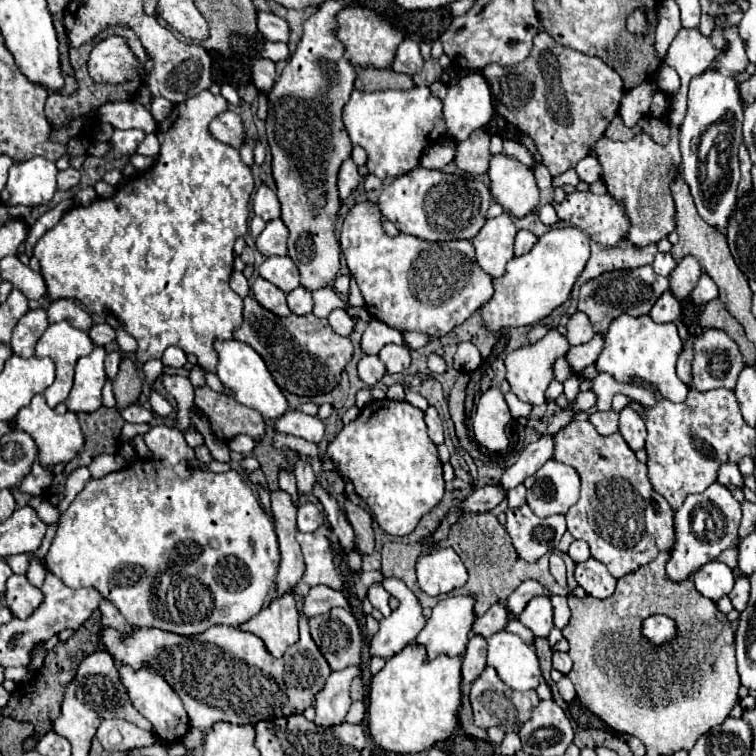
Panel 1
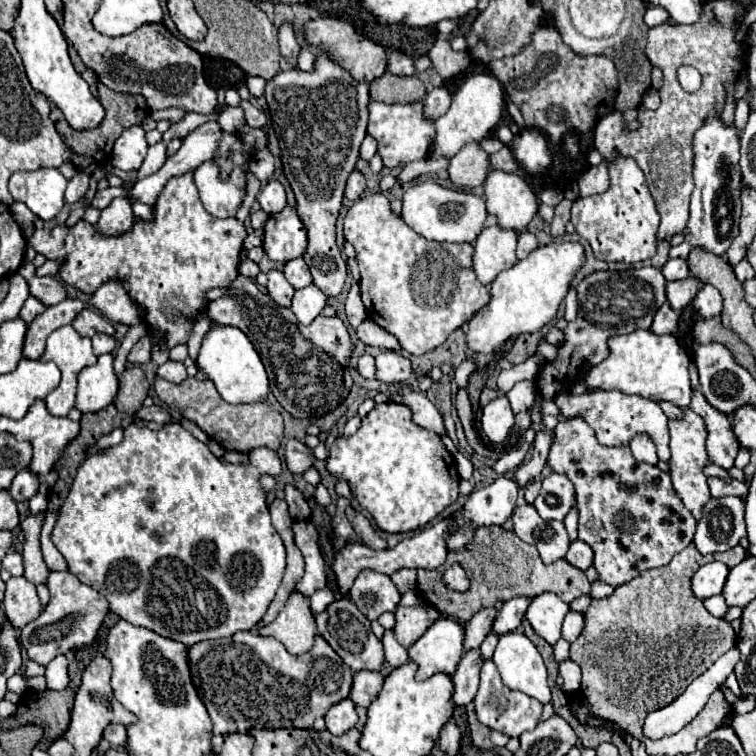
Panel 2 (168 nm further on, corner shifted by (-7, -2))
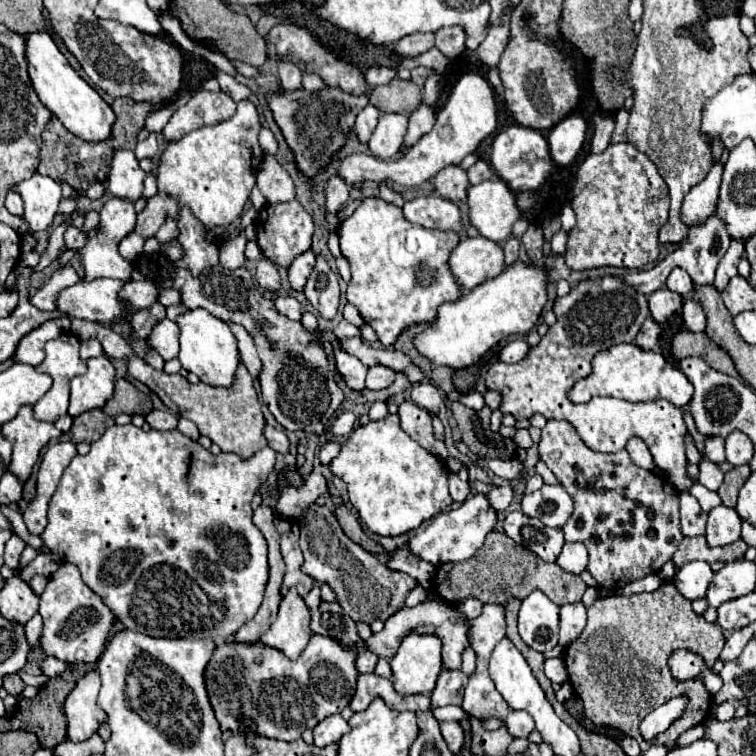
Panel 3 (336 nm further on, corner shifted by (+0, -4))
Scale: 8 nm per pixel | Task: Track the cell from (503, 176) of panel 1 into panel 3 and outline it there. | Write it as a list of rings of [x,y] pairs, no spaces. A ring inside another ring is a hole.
[[[499,178],[481,182],[467,190],[469,222],[479,230],[483,238],[493,242],[507,240],[511,236],[511,226],[519,220],[521,212],[515,204],[515,194]]]

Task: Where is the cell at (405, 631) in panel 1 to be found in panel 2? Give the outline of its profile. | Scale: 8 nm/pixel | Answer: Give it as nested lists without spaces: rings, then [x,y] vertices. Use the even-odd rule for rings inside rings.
[[[344,698],[340,700],[338,704],[334,704],[328,714],[324,716],[326,720],[326,728],[332,732],[332,734],[342,734],[350,728],[356,728],[358,724],[358,714],[356,714],[356,704],[352,702],[352,698]]]

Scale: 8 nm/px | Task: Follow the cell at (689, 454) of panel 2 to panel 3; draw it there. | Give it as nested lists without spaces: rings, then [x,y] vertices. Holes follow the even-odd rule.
[[[689,492],[679,494],[681,500],[681,534],[683,536],[701,536],[707,526],[707,512],[701,510],[695,496]]]

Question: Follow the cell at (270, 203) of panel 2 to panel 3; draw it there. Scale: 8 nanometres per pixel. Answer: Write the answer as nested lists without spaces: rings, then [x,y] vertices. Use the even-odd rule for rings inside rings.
[[[265,156],[257,170],[257,188],[271,204],[295,200],[295,184],[289,172],[275,160],[275,156]]]

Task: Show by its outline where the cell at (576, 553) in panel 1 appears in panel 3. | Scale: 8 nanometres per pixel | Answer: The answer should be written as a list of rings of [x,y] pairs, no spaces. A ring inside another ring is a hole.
[[[565,542],[557,564],[571,574],[581,574],[587,568],[587,548],[581,542]]]

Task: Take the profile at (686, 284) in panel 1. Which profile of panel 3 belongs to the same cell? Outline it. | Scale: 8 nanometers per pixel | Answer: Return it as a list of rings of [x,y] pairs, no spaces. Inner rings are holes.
[[[659,288],[649,296],[649,312],[657,324],[663,324],[673,312],[683,306],[683,296],[671,292],[669,288]]]

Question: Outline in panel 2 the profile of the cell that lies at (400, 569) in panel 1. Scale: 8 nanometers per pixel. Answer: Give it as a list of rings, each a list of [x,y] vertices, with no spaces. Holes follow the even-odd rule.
[[[486,526],[478,528],[474,532],[472,542],[458,552],[448,552],[448,558],[444,566],[438,566],[434,570],[416,570],[418,578],[418,592],[424,596],[428,604],[432,604],[440,614],[454,616],[458,620],[468,622],[478,610],[494,606],[496,600],[510,600],[514,596],[528,596],[534,598],[544,592],[554,592],[560,600],[572,602],[578,596],[584,596],[590,592],[590,582],[586,580],[586,574],[578,568],[574,568],[566,558],[556,560],[554,564],[546,566],[542,564],[538,550],[526,542],[522,542],[514,532],[504,530],[502,526]],[[460,562],[466,568],[466,574],[470,576],[470,592],[450,592],[442,584],[442,572],[454,564]]]

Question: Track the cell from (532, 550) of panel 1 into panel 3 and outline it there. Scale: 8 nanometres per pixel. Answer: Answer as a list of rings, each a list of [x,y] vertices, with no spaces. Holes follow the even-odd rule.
[[[509,512],[503,528],[513,542],[529,548],[545,562],[555,562],[565,544],[561,530],[547,528],[543,522],[537,518],[527,518],[523,512]]]

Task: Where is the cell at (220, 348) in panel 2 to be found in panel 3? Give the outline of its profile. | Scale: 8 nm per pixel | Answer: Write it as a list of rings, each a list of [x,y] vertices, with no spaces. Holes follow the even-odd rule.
[[[195,308],[187,310],[185,314],[179,314],[175,324],[179,326],[179,362],[185,370],[197,374],[201,382],[211,384],[211,386],[231,386],[235,378],[235,366],[239,362],[239,350],[237,350],[237,340],[229,326],[215,318],[211,312],[205,308]]]

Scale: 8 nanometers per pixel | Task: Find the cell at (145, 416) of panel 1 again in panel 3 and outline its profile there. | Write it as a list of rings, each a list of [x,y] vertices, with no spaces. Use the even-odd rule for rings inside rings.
[[[153,410],[145,416],[147,424],[155,430],[175,430],[177,428],[177,416],[169,410]]]

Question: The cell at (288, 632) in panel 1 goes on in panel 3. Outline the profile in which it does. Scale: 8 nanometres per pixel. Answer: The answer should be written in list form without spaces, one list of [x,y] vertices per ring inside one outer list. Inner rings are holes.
[[[289,590],[281,600],[277,620],[261,636],[261,642],[265,646],[281,650],[289,660],[297,660],[313,634],[309,628],[309,620],[309,606],[295,590]]]

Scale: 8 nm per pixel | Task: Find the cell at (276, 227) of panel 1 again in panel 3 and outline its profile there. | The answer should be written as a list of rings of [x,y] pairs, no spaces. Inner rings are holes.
[[[297,200],[283,202],[283,204],[265,204],[255,218],[255,226],[257,226],[257,242],[263,256],[271,258],[277,266],[289,268],[299,254],[311,248],[313,220],[311,214]]]

